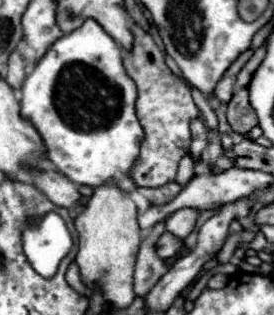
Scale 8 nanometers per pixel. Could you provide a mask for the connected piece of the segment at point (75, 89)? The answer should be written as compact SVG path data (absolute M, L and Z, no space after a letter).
M87 19L79 29L59 37L37 63L37 67L27 75L21 91L23 117L33 121L35 129L45 141L47 157L73 183L99 187L121 175L127 175L131 167L135 167L135 159L139 159L139 147L143 143L143 125L139 123L135 111L135 81L123 67L121 49L97 21Z

